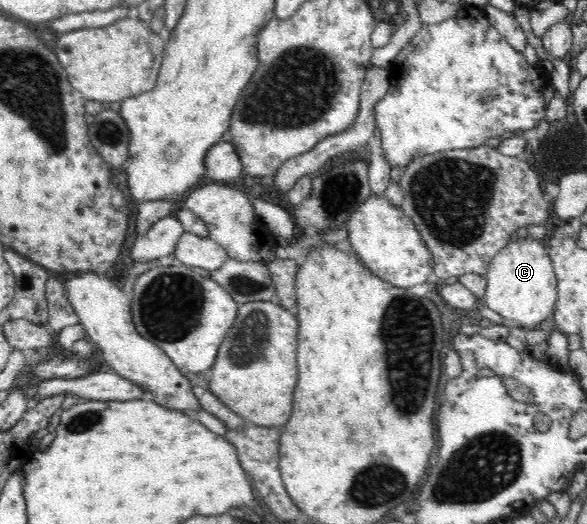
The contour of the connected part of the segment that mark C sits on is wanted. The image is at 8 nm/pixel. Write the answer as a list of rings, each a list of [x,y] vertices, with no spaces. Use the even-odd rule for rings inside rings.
[[[516,235],[488,263],[485,304],[507,322],[512,321],[524,329],[538,329],[555,313],[557,280],[547,246],[528,235],[525,239]]]

